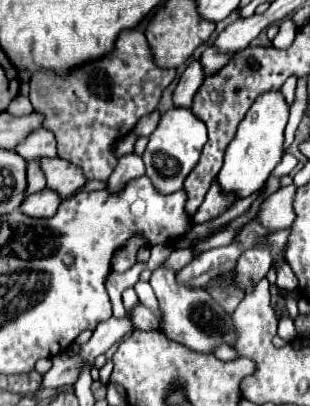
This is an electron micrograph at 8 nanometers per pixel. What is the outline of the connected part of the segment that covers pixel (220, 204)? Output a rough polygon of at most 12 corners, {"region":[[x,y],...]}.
{"region":[[218,180],[192,217],[195,224],[218,218],[234,204],[234,196],[222,194]]}

